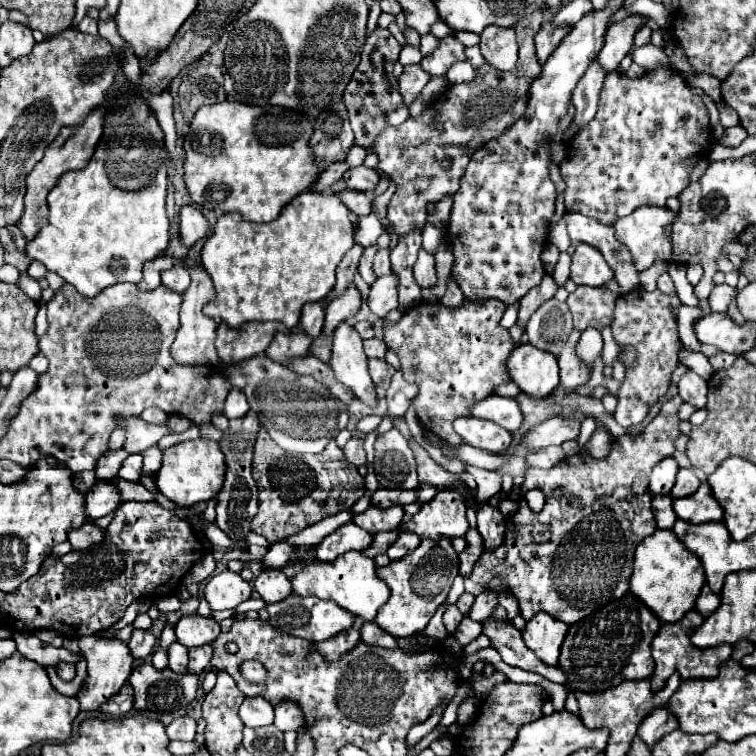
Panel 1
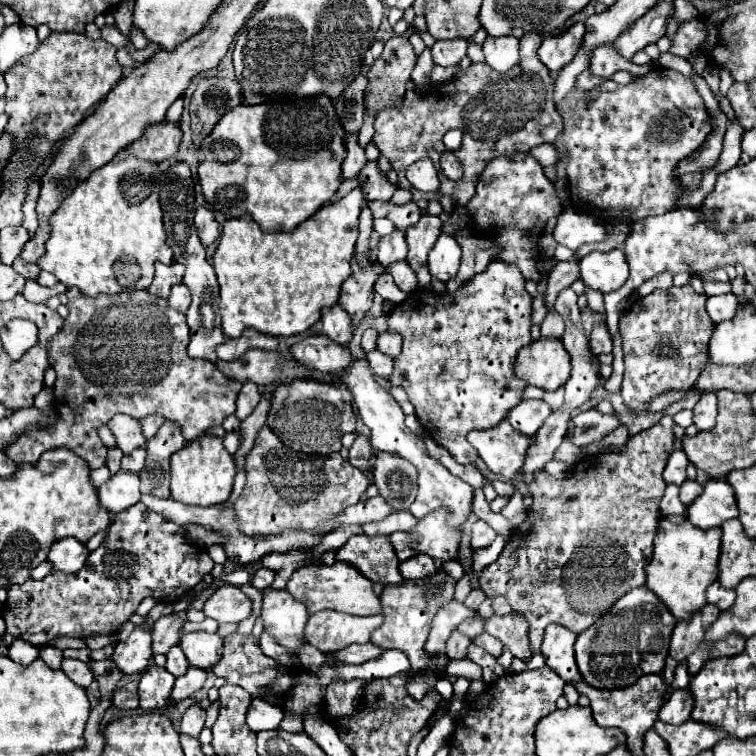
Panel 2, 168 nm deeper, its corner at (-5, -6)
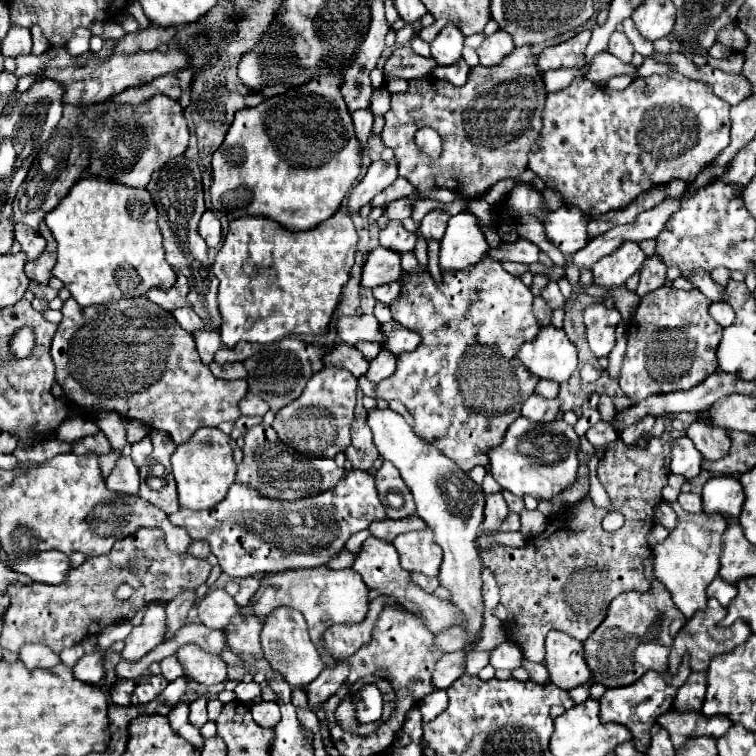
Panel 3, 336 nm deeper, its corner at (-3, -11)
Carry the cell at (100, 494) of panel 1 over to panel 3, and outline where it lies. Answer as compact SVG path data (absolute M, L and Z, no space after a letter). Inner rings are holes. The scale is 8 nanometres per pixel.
M121 456L117 466L107 476L107 488L121 494L137 494L139 492L139 470L129 456Z

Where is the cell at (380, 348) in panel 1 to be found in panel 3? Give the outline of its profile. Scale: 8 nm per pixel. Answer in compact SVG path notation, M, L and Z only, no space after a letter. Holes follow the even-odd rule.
M389 320L387 324L383 324L381 326L381 332L387 338L383 346L389 348L393 354L401 354L401 352L415 350L421 344L421 336L417 332L403 328L395 320Z

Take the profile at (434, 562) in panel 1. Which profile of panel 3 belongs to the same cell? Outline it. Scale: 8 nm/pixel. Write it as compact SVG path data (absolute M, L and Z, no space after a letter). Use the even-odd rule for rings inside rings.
M401 606L383 608L379 622L373 630L371 644L367 644L357 654L347 658L347 664L351 666L347 684L355 682L363 676L383 672L383 676L391 682L391 686L395 690L395 704L397 704L397 708L389 716L387 724L395 732L399 732L405 722L405 714L411 708L415 708L423 696L427 696L429 692L435 690L433 682L431 682L431 674L441 656L443 656L443 652L437 652L437 648L433 648L433 634L429 632L429 628L425 628L425 624L421 624L419 616L411 614L409 610L405 610Z

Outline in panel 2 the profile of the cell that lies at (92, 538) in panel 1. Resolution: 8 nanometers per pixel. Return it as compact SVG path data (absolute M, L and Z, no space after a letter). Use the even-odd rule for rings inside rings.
M61 539L59 543L55 543L55 547L51 547L47 559L53 563L55 571L75 573L79 571L79 567L83 567L87 555L89 555L89 549L81 541Z

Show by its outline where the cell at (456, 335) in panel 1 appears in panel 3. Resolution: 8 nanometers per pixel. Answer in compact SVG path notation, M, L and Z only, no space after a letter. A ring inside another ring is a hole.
M485 258L481 264L475 264L473 268L465 268L465 270L441 270L441 274L443 274L443 280L441 280L439 284L431 278L429 268L427 268L427 266L421 266L421 264L417 264L411 272L403 272L403 274L401 274L401 294L399 294L397 300L393 300L393 304L389 304L389 308L391 308L391 314L393 314L393 320L395 320L395 322L399 322L401 326L405 326L405 328L409 328L409 330L419 332L423 340L421 340L421 346L417 346L413 352L403 352L403 354L397 358L397 370L395 370L395 374L389 376L389 378L385 378L385 380L381 380L379 384L375 384L375 394L377 394L377 398L381 398L381 400L385 400L385 402L389 402L389 400L399 400L399 402L409 410L409 414L411 414L413 420L415 420L413 432L415 432L417 436L421 436L423 440L427 440L429 444L433 444L433 446L435 446L437 450L441 450L445 456L449 456L461 470L469 472L469 470L471 470L473 466L477 466L477 464L481 464L481 466L487 466L487 464L489 464L487 452L489 452L491 448L497 448L497 446L503 442L503 436L505 436L509 424L511 424L517 416L521 416L521 406L523 406L523 402L535 392L535 386L537 386L539 378L533 376L533 374L521 364L521 360L517 358L517 352L519 352L519 348L521 348L527 340L533 340L533 338L537 336L539 324L537 324L537 320L535 320L535 316L533 316L533 310L531 310L531 304L533 304L533 294L531 294L531 290L521 282L521 278L507 274L507 272L503 270L503 266L501 266L495 258Z

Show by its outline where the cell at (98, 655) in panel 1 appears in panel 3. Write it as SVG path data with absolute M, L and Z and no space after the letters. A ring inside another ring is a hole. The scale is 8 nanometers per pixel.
M163 602L149 604L149 608L143 612L141 622L125 638L125 650L121 656L129 662L135 662L147 652L151 652L157 644L165 640L165 632L167 632L165 622L167 616L165 616Z

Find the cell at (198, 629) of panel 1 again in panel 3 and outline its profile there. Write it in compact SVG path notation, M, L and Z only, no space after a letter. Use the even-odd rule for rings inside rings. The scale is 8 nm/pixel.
M195 644L181 646L175 656L185 668L185 674L203 686L217 686L227 680L227 664L219 656L209 656L209 652Z

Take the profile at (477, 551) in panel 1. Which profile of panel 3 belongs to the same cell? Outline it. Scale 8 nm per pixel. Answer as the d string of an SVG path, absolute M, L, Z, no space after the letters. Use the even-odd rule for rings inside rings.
M503 492L491 494L487 496L487 504L485 504L485 520L481 524L481 528L485 532L499 532L499 526L503 524L503 520L507 518L509 510L507 510L507 502L503 498Z

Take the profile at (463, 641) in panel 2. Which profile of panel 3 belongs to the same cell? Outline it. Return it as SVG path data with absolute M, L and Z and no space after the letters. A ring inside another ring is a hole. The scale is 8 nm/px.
M465 652L445 654L445 656L441 656L441 660L435 666L433 686L439 690L447 690L449 684L453 684L453 680L457 680L457 676L461 676L461 672L465 672Z

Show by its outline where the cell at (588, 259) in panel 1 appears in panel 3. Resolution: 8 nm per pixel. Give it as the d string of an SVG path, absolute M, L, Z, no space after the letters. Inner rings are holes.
M625 242L625 244L621 244L621 248L617 248L617 252L609 254L609 256L597 260L597 264L593 264L593 268L591 268L593 282L599 286L607 286L607 288L623 286L631 274L641 270L645 258L647 256L635 242Z

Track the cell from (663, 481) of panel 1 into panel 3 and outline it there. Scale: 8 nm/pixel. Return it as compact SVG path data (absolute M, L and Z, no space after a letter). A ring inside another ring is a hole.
M681 436L675 440L671 450L671 462L669 462L669 470L673 474L681 474L687 480L691 480L699 476L701 462L703 462L701 452L697 452L695 444L687 436Z

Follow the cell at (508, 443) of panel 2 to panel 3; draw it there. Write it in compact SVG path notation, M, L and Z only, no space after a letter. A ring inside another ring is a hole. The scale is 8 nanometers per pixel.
M519 416L507 430L501 446L489 450L489 466L493 478L515 496L533 496L535 500L551 500L569 488L577 478L579 468L579 436L575 428L565 420L553 420L545 424L531 422ZM525 442L525 454L521 444Z

